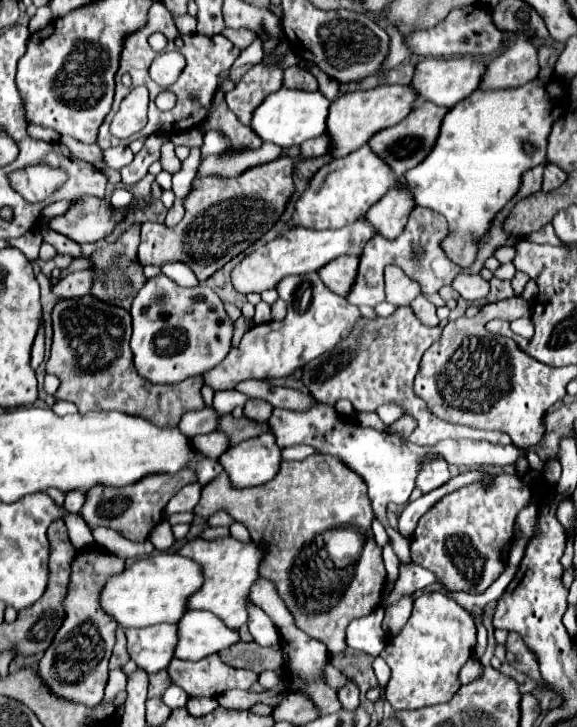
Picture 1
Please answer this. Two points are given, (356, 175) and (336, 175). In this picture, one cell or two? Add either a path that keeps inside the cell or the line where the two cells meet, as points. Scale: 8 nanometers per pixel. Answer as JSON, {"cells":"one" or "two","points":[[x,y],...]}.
{"cells":"one","points":[[346,175]]}

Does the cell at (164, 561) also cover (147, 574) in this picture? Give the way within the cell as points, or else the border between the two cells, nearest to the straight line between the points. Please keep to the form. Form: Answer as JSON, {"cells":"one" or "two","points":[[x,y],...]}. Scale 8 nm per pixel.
{"cells":"one","points":[[150,577]]}

